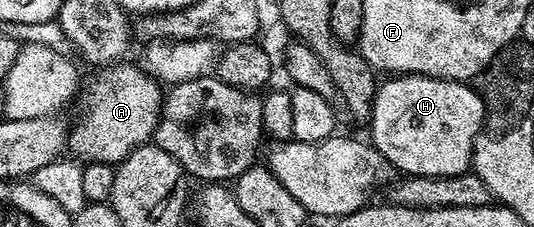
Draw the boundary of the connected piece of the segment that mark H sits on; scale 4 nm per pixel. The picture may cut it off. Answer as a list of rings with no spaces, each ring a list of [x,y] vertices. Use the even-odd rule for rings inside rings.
[[[396,74],[379,85],[372,103],[370,143],[397,173],[409,176],[461,176],[472,166],[472,148],[485,127],[484,103],[471,83],[437,80],[435,76]]]

